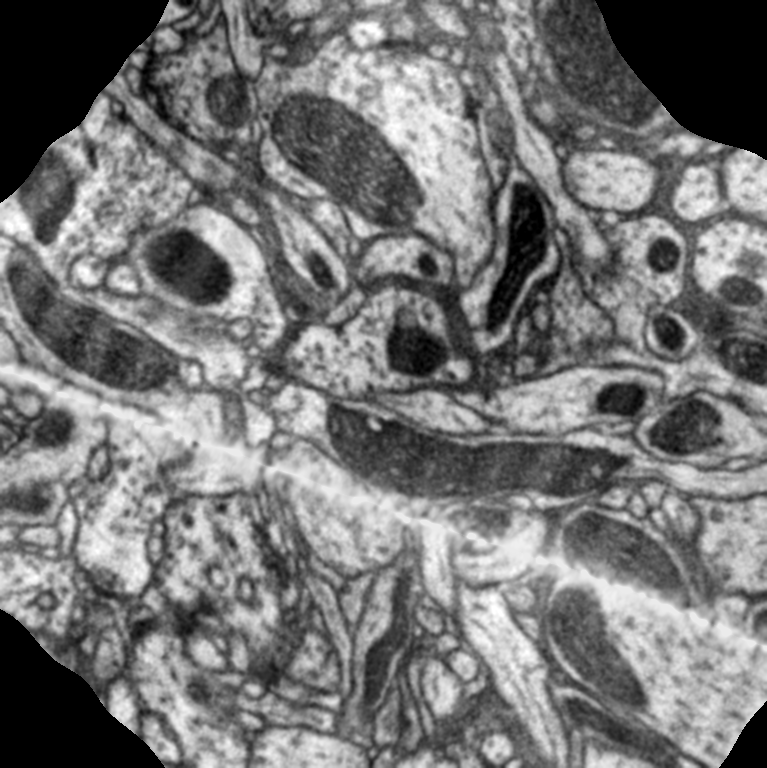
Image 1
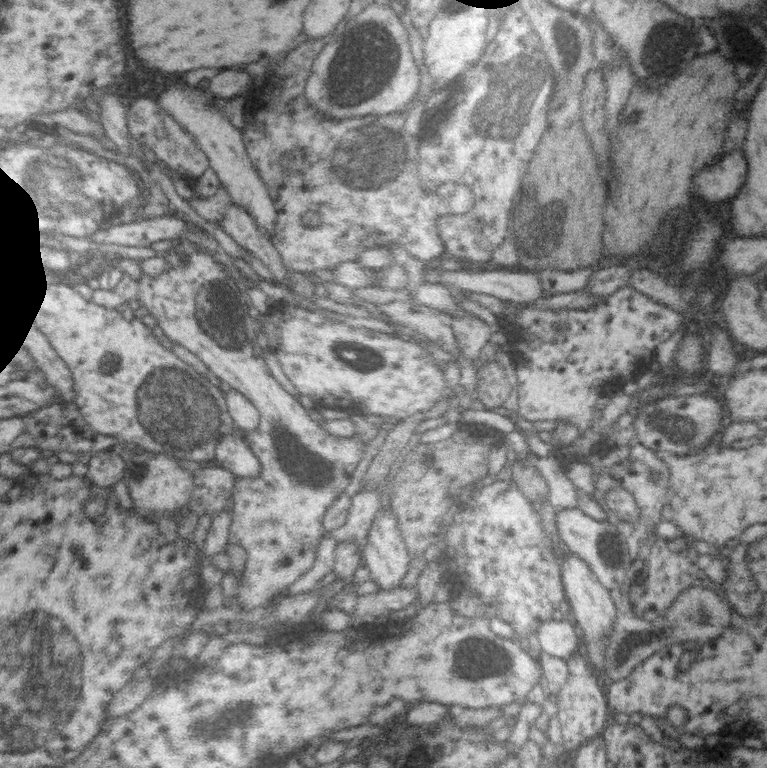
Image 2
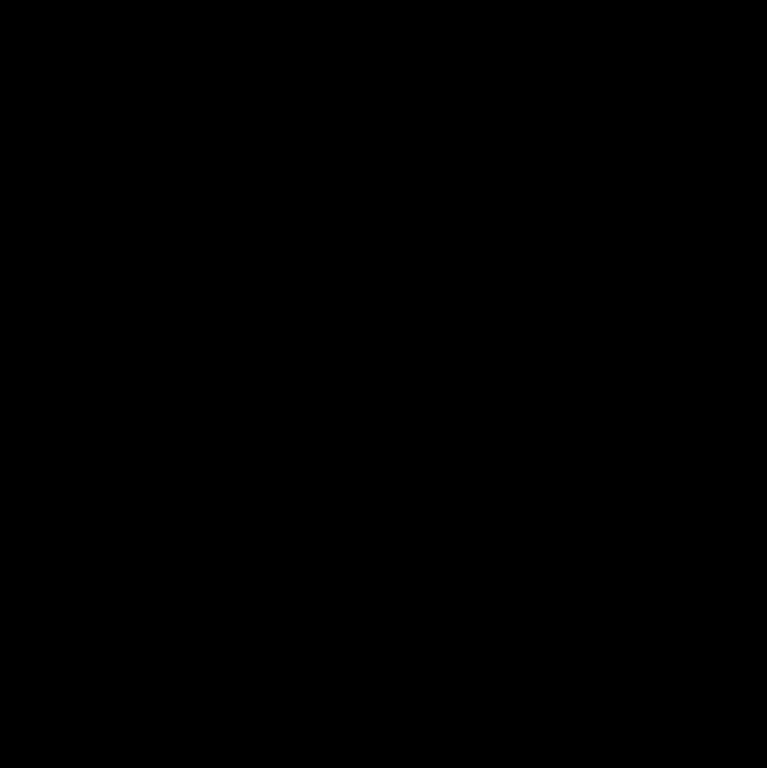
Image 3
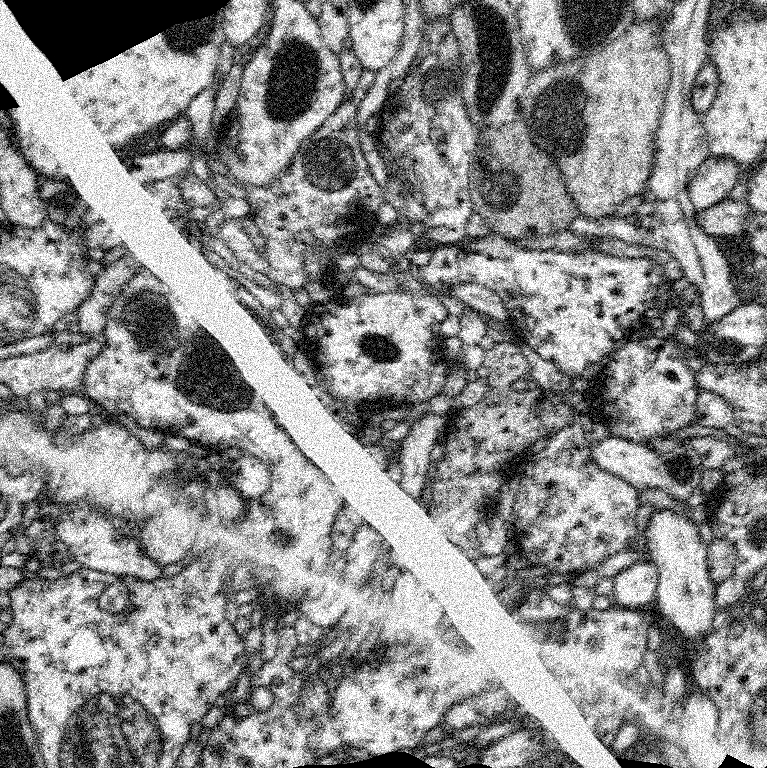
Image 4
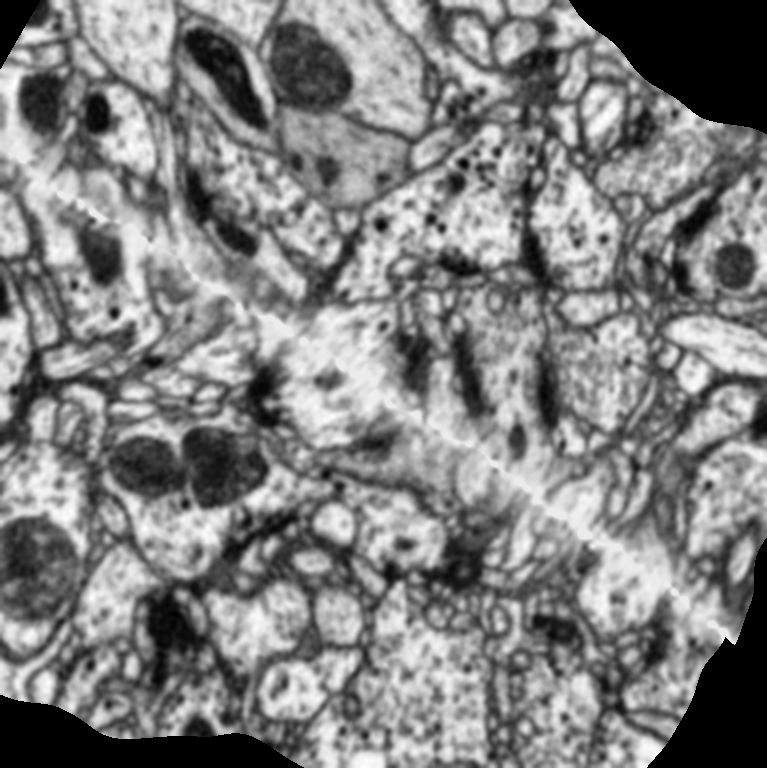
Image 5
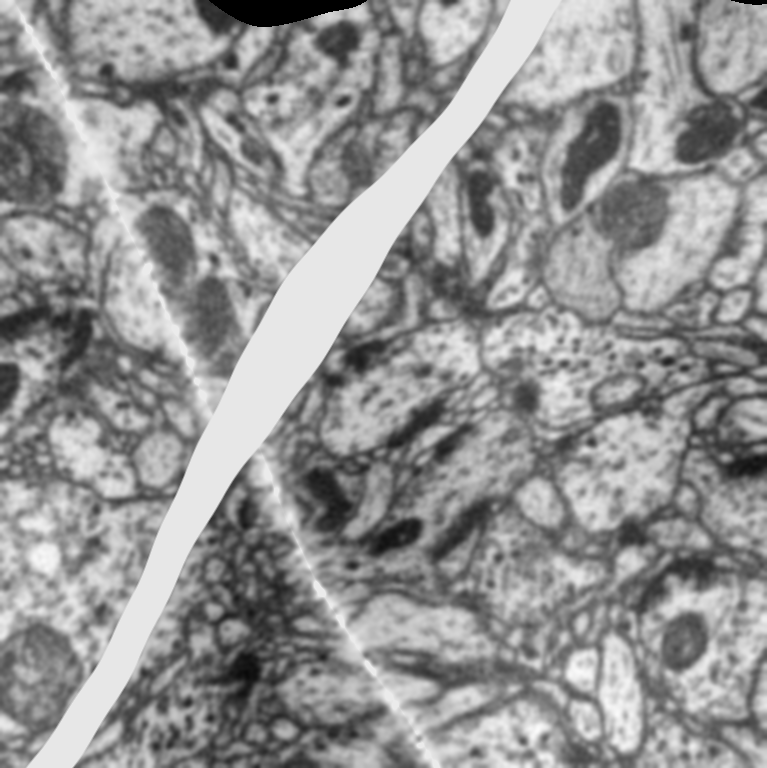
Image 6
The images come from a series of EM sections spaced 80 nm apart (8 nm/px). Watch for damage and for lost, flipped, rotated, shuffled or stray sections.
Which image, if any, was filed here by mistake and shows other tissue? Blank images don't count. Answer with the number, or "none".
1

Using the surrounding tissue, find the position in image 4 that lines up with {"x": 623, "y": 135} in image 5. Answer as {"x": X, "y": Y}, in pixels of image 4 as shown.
{"x": 753, "y": 361}

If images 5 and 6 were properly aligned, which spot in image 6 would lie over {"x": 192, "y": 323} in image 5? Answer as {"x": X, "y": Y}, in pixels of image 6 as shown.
{"x": 311, "y": 209}

